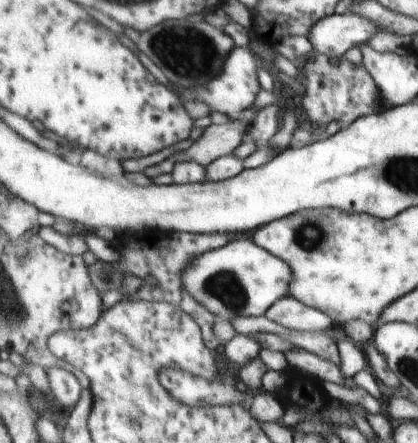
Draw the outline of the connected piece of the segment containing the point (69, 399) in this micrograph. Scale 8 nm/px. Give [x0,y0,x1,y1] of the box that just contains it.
[47,367,84,409]

